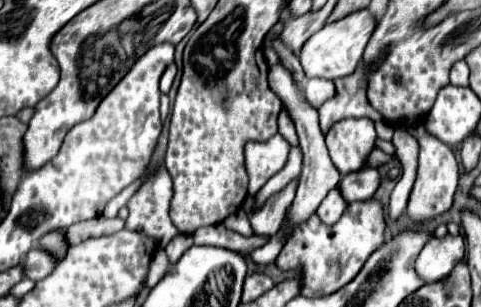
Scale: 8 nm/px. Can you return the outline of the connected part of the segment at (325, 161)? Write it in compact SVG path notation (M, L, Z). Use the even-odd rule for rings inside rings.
M278 64L278 66L272 66L268 74L268 82L270 88L280 96L282 104L290 110L292 114L292 120L296 124L296 132L298 132L298 140L300 140L300 148L302 148L302 154L304 154L304 164L302 164L302 174L300 174L300 184L298 184L298 190L296 190L296 198L292 202L292 206L288 208L286 212L286 218L288 218L288 232L284 234L284 238L288 240L294 230L304 224L304 220L308 220L316 208L320 206L320 202L324 200L326 192L332 190L338 180L340 180L340 172L336 172L336 166L332 164L330 156L328 156L328 150L326 150L326 144L324 144L324 136L320 132L320 126L318 126L318 112L314 108L308 108L308 102L304 100L304 94L298 92L292 84L292 76L290 72Z

